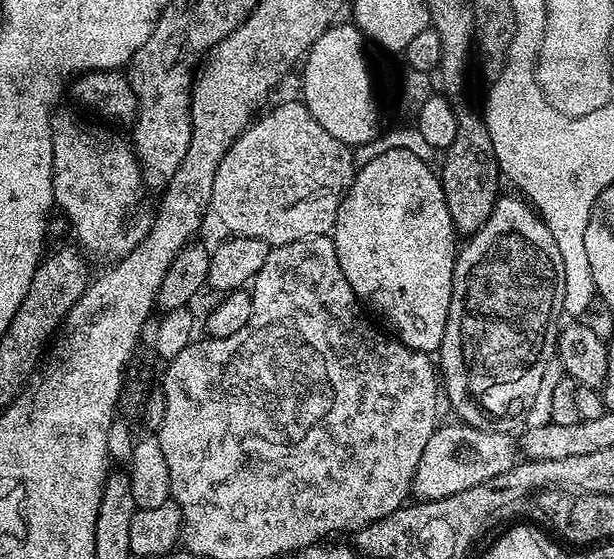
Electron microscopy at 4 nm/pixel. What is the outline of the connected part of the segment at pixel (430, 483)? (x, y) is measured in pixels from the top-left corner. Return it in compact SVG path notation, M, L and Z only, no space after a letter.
M440 425L433 436L429 436L429 444L425 444L425 452L421 452L421 460L417 460L417 468L411 477L409 494L412 499L432 502L448 498L515 466L517 446L507 439L506 433L454 425Z

